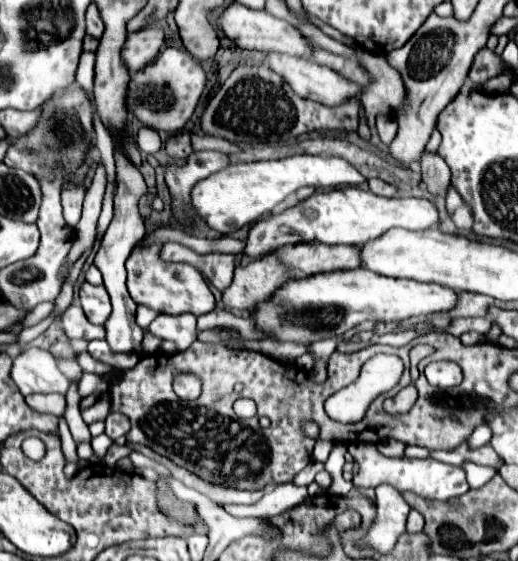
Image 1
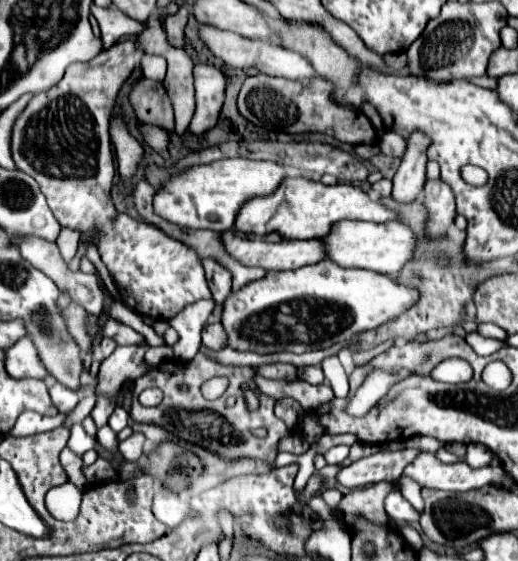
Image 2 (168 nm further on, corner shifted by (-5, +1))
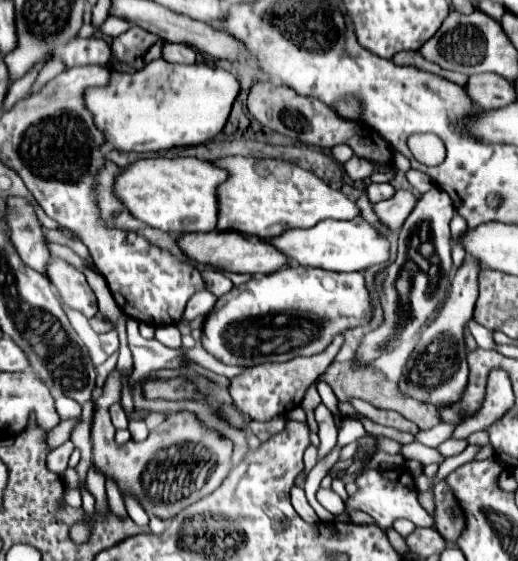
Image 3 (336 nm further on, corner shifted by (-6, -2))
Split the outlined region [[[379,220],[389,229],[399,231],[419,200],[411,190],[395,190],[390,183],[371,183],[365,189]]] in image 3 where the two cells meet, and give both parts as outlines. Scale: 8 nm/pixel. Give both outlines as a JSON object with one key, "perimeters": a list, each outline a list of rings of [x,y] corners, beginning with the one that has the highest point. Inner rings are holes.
{"perimeters":[[[[371,183],[367,186],[365,192],[371,204],[377,204],[378,202],[383,202],[384,200],[392,198],[397,190],[395,190],[390,183]]],[[[397,190],[389,200],[373,204],[373,210],[389,230],[398,232],[416,207],[418,200],[411,190]]]]}

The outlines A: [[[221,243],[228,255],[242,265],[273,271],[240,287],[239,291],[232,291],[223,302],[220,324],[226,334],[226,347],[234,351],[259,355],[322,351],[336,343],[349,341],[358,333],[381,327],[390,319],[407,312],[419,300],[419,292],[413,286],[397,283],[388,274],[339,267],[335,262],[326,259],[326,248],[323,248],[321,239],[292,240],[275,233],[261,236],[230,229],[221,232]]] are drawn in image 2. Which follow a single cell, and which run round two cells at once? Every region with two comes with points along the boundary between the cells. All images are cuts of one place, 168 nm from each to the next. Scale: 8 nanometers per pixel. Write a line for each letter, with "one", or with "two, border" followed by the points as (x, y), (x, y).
A: two, border (325, 259), (294, 269), (273, 271)

